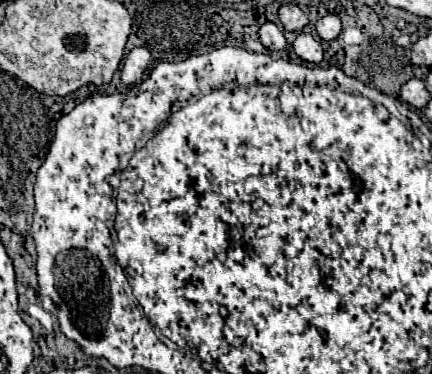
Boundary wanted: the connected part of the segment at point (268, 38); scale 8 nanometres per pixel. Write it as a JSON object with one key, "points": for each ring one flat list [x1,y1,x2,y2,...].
{"points":[[270,21,260,27,260,41,266,49,284,49,286,47,286,39,282,35,282,29,278,29]]}

